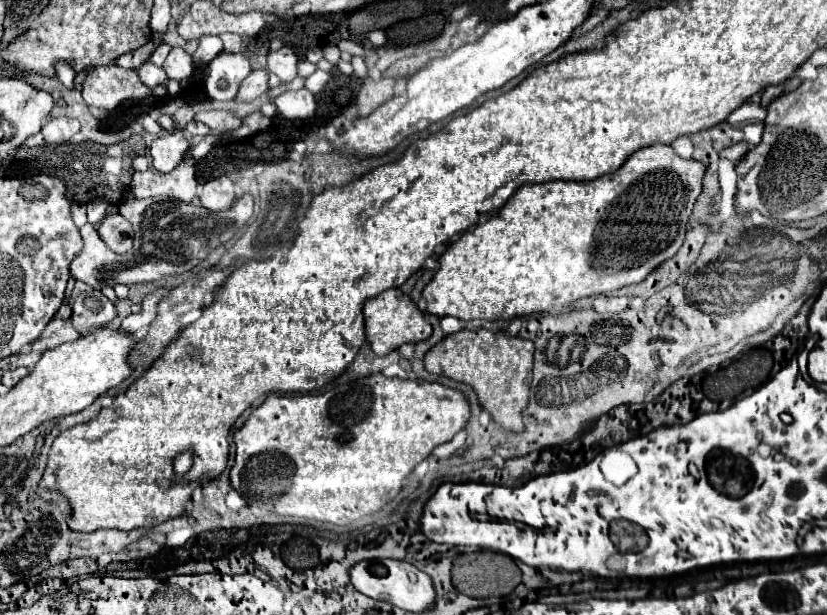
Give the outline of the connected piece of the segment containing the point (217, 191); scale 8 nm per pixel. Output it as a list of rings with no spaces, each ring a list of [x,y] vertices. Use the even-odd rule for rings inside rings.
[[[219,177],[219,179],[213,179],[209,183],[205,183],[201,187],[201,193],[199,193],[199,199],[201,199],[201,205],[209,211],[225,211],[233,205],[235,201],[235,189],[233,189],[233,181],[229,181],[227,177]]]

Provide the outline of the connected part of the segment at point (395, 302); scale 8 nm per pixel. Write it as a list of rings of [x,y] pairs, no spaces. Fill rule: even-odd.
[[[387,289],[385,293],[373,297],[371,301],[365,303],[365,329],[367,329],[367,339],[371,341],[371,349],[379,355],[385,357],[403,343],[417,343],[425,341],[431,337],[433,327],[425,313],[413,303],[413,299],[401,289]]]

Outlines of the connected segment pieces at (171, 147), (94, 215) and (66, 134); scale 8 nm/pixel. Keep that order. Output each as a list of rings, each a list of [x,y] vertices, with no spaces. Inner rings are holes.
[[[183,131],[159,135],[151,143],[151,149],[149,149],[151,159],[153,159],[153,167],[159,173],[173,171],[179,165],[179,161],[185,155],[185,151],[187,151],[187,139],[185,139]]]
[[[91,201],[87,203],[87,223],[95,223],[111,205],[107,201]]]
[[[69,117],[49,119],[49,121],[43,125],[43,129],[41,129],[45,141],[47,141],[47,143],[53,143],[53,145],[67,143],[77,131],[79,131],[79,121],[77,121],[77,119],[69,119]]]

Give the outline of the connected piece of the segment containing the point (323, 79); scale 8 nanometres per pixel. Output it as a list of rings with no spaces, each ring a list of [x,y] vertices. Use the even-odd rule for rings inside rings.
[[[315,71],[311,77],[307,77],[307,81],[305,81],[305,87],[313,93],[313,95],[319,95],[321,91],[323,91],[323,87],[327,85],[327,73],[325,71]]]

